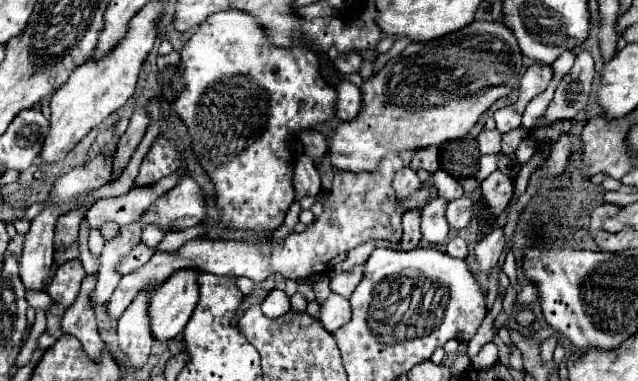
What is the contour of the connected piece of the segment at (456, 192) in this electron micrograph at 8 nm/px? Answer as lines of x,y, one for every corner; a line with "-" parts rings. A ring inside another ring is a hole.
436,170
432,174
432,182
434,182
436,196
444,198
446,202
452,202
452,200
456,200
456,198
460,198
464,194
462,186
446,170

